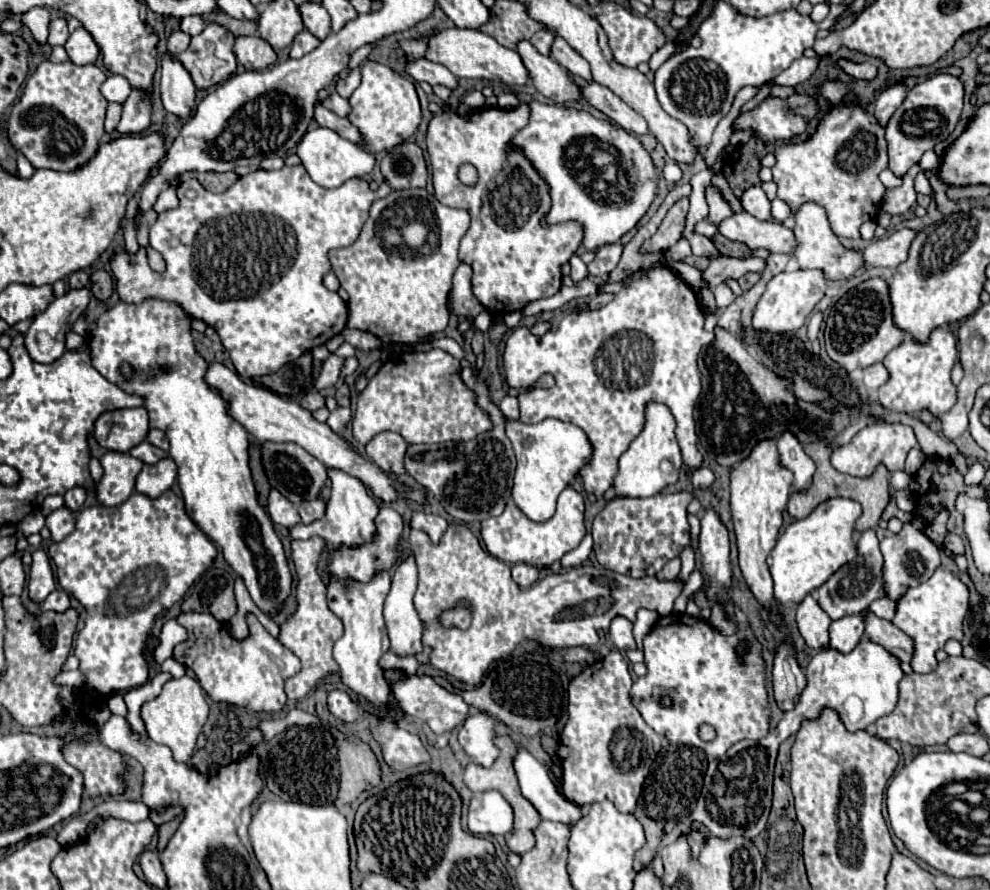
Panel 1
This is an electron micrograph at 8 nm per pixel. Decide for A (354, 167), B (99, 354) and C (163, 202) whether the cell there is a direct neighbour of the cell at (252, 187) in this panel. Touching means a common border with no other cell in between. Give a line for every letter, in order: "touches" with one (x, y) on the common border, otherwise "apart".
A: touches (325, 186)
B: touches (160, 300)
C: touches (177, 206)

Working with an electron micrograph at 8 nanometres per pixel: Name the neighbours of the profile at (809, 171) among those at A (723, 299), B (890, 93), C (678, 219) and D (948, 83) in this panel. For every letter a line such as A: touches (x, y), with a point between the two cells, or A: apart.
A: apart
B: touches (876, 117)
C: apart
D: touches (887, 146)

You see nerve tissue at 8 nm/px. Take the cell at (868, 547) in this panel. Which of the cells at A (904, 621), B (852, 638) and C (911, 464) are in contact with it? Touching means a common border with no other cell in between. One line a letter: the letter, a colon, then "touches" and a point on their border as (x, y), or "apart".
A: apart
B: touches (850, 614)
C: apart

